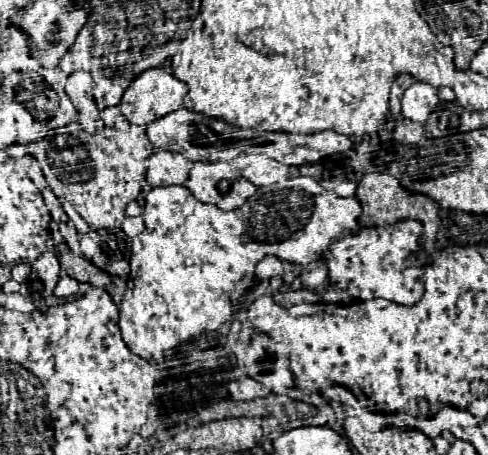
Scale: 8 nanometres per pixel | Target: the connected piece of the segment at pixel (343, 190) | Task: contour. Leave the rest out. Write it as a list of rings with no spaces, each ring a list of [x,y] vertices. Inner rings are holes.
[[[344,180],[344,182],[336,184],[334,194],[338,194],[338,196],[354,196],[356,194],[356,188],[358,188],[358,182],[356,180]]]

